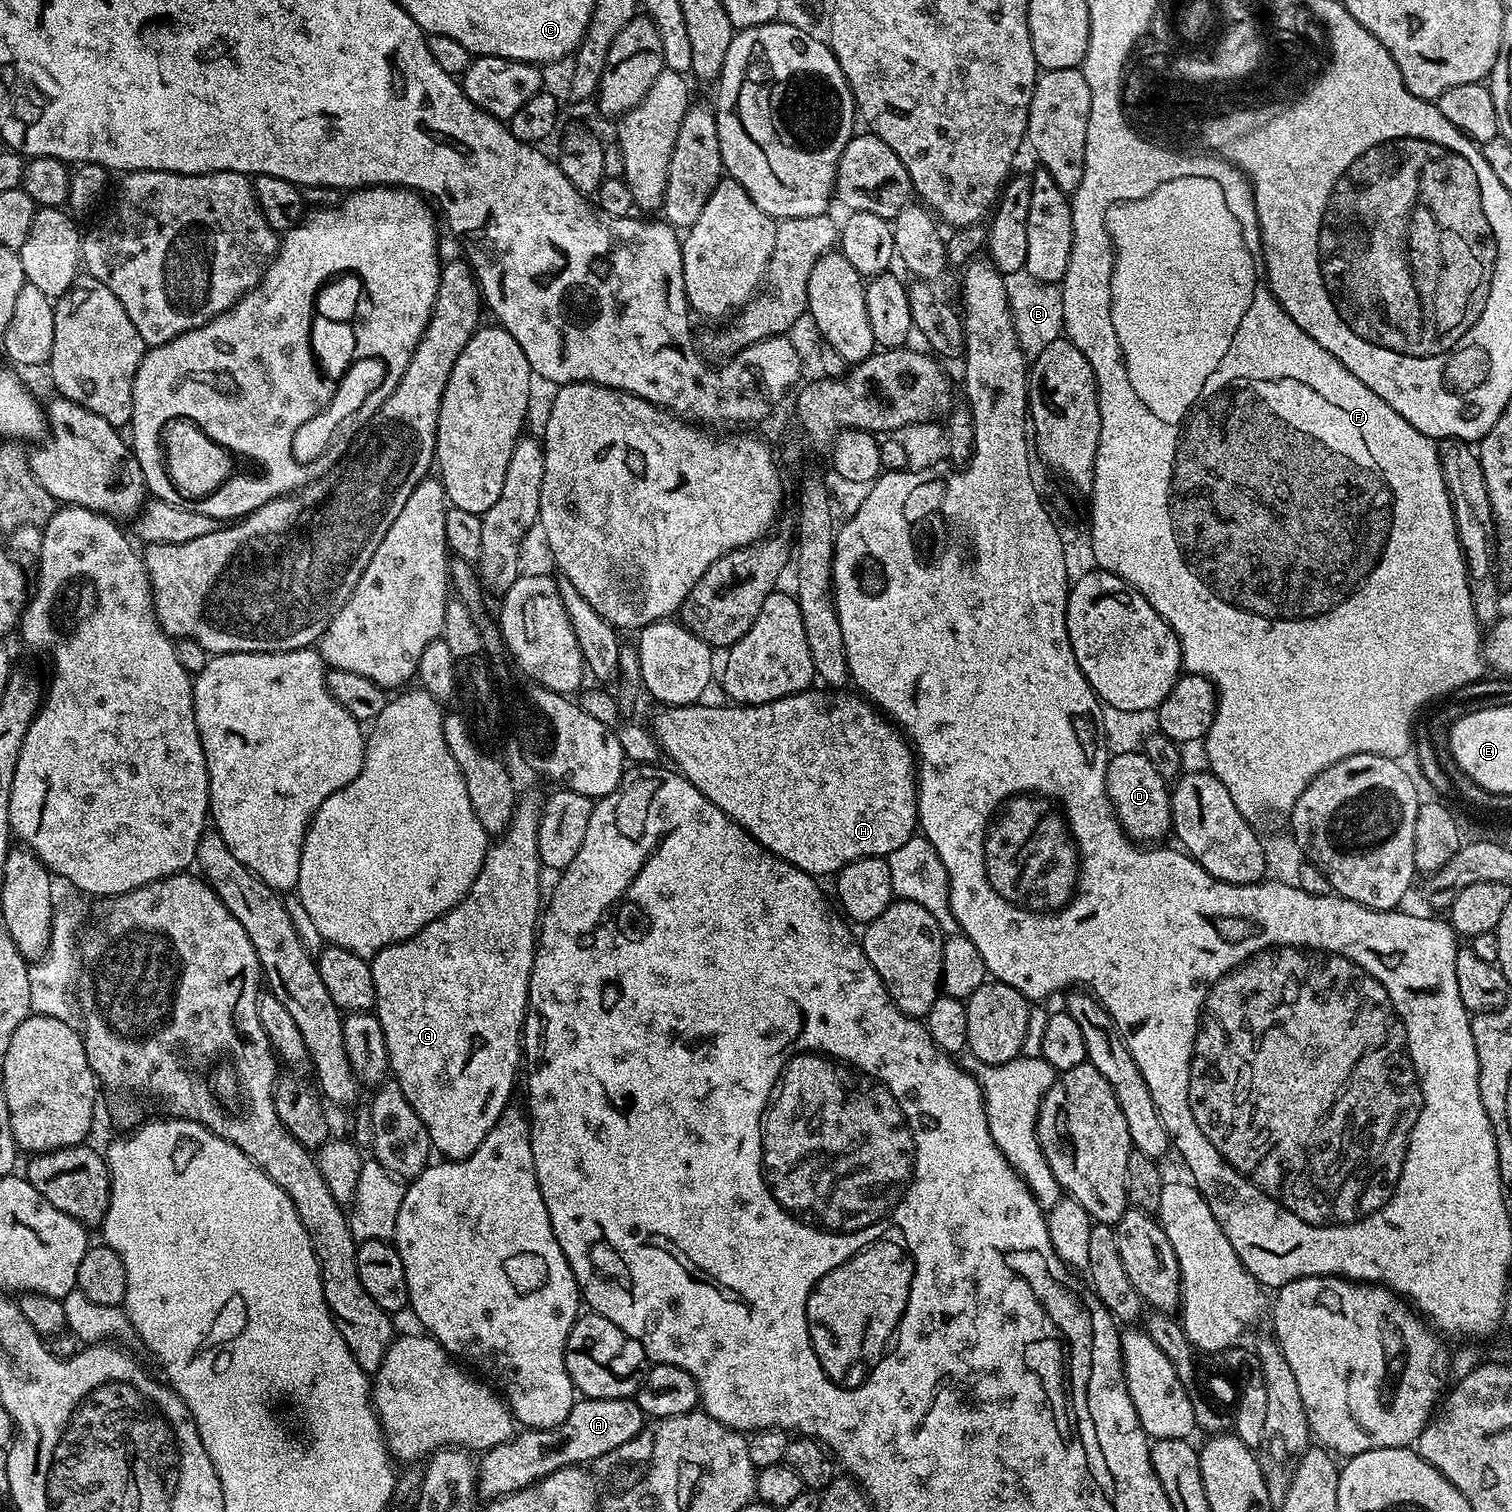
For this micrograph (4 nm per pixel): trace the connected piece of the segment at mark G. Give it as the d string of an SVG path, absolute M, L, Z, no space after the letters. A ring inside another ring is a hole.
M528 792L519 797L516 809L507 828L491 841L486 858L482 862L482 870L474 878L470 890L449 912L431 920L423 928L418 929L412 936L399 940L396 944L388 944L371 957L372 973L374 974L374 990L376 1002L374 1011L380 1020L382 1034L388 1047L388 1066L391 1075L398 1082L402 1094L410 1102L410 1106L422 1118L428 1131L431 1147L441 1152L441 1157L453 1160L463 1160L474 1151L490 1134L490 1130L498 1122L505 1108L509 1107L508 1095L512 1092L512 1083L516 1080L516 1067L520 1064L520 1027L524 1024L524 1012L528 1008L528 983L532 973L532 963L536 957L536 942L538 939L538 917L542 912L542 899L539 892L539 872L541 868L538 854L538 826L540 825L540 810L542 796L536 792Z

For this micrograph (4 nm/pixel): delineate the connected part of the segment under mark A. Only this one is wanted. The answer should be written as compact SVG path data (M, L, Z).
M587 1398L577 1399L576 1403L572 1405L572 1409L570 1410L570 1414L566 1418L566 1422L562 1422L559 1428L546 1428L543 1430L524 1430L520 1433L513 1435L511 1440L506 1440L501 1444L494 1446L493 1448L487 1449L483 1453L484 1457L479 1457L478 1460L478 1492L481 1497L488 1496L487 1498L495 1498L497 1496L505 1496L510 1492L515 1492L518 1488L523 1488L525 1484L531 1484L533 1480L540 1479L541 1476L547 1476L548 1473L553 1472L558 1468L562 1468L568 1465L581 1465L585 1460L585 1462L591 1462L593 1460L598 1459L602 1454L606 1454L610 1450L614 1450L615 1448L622 1448L626 1442L630 1442L631 1440L637 1439L641 1434L640 1431L644 1428L644 1423L646 1423L646 1417L644 1411L642 1411L636 1404L635 1399L625 1398L623 1400L590 1400Z

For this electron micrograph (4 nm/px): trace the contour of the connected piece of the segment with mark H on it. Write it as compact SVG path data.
M805 690L796 692L793 696L778 698L765 704L750 704L747 706L728 706L732 708L711 708L705 702L685 704L683 706L668 706L656 716L656 721L650 724L655 738L665 757L673 760L671 763L678 769L679 775L686 777L694 787L714 806L718 806L726 815L739 824L755 838L760 845L768 848L776 856L786 862L798 866L811 876L823 878L824 875L835 874L845 864L861 860L867 856L887 858L892 851L912 838L918 828L916 819L916 762L914 749L903 732L877 710L865 697L851 694L848 690Z

